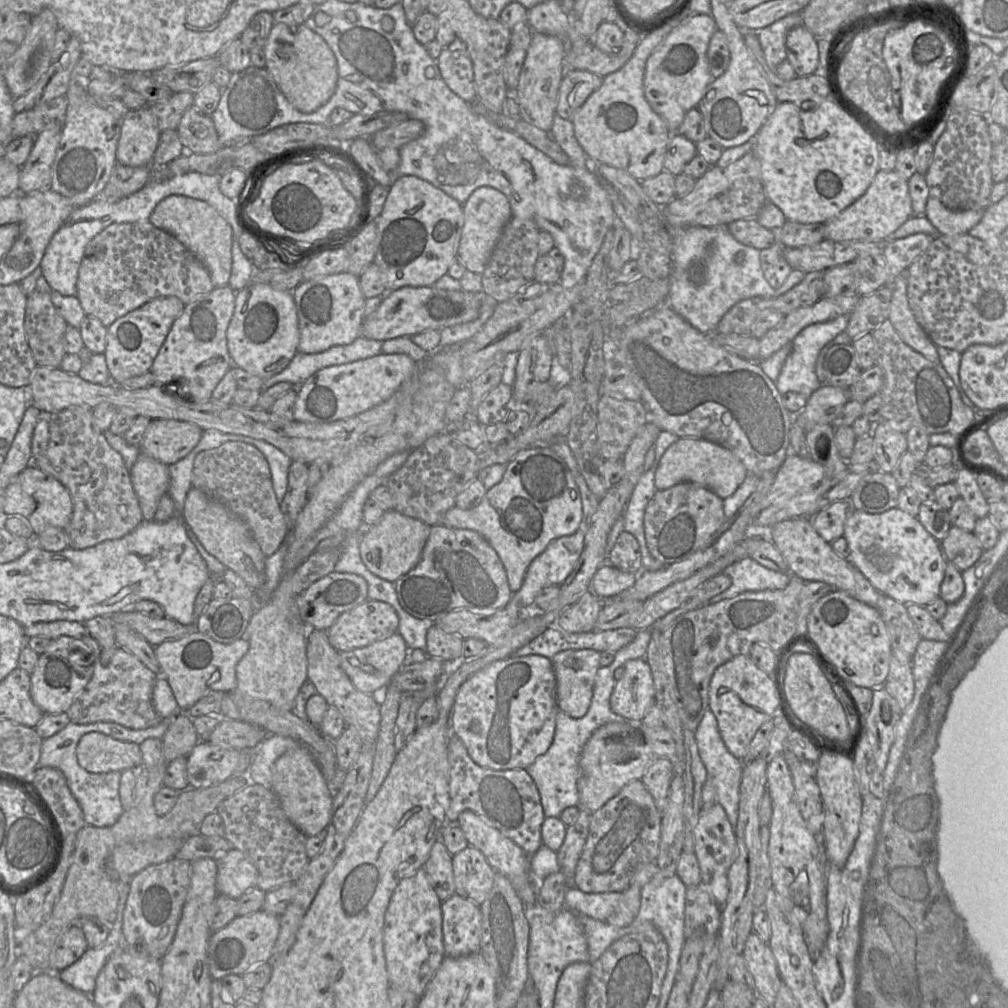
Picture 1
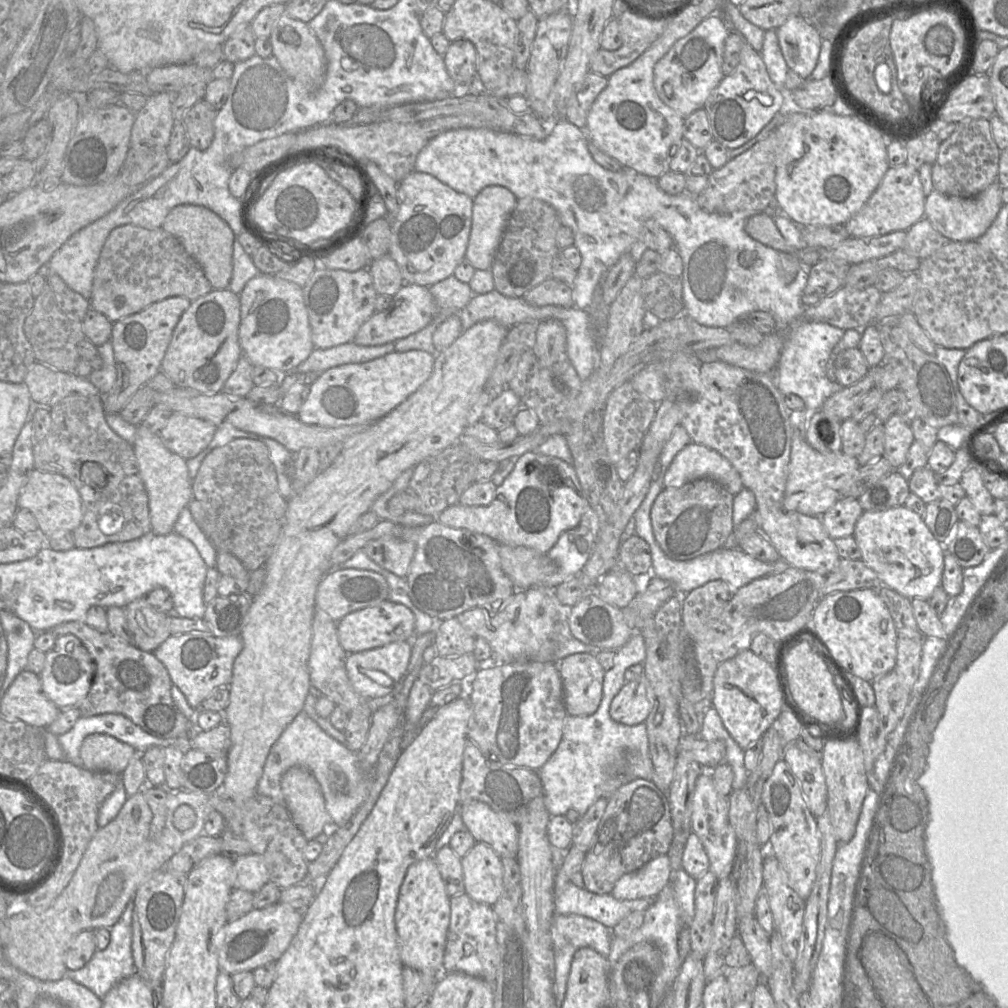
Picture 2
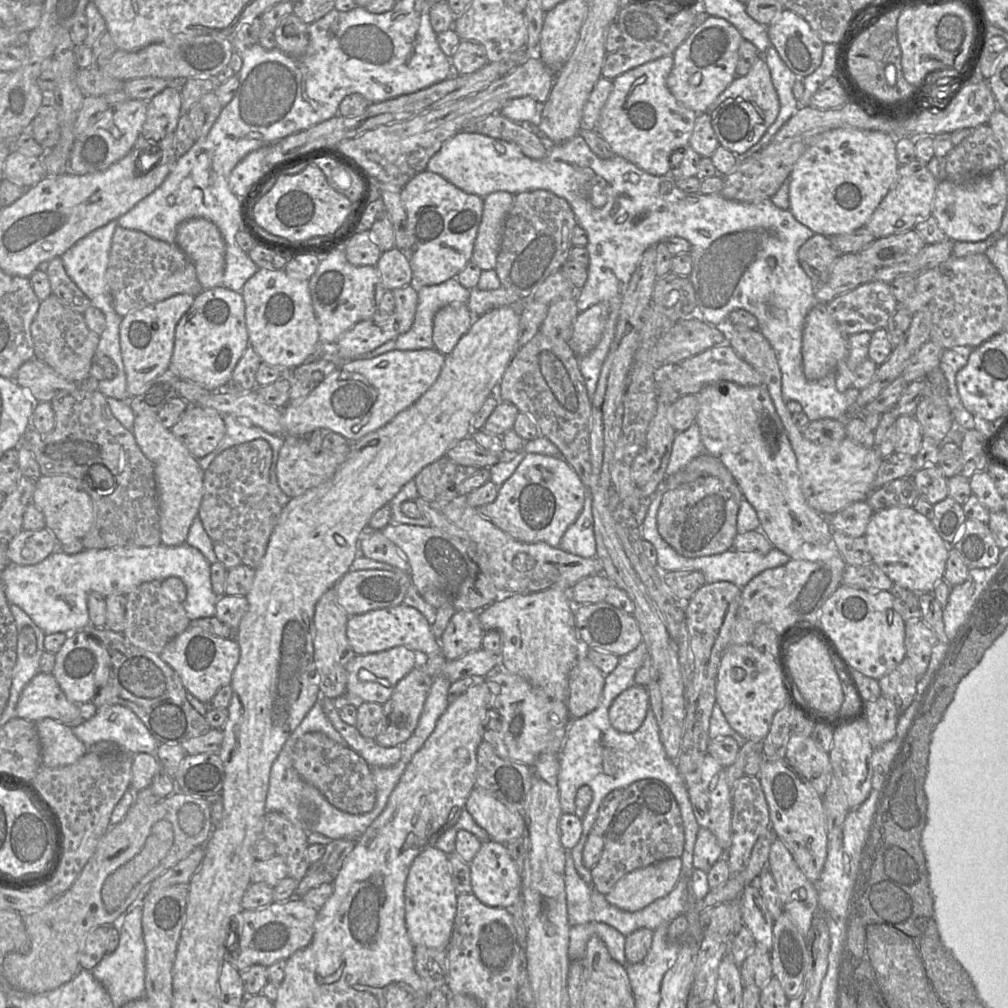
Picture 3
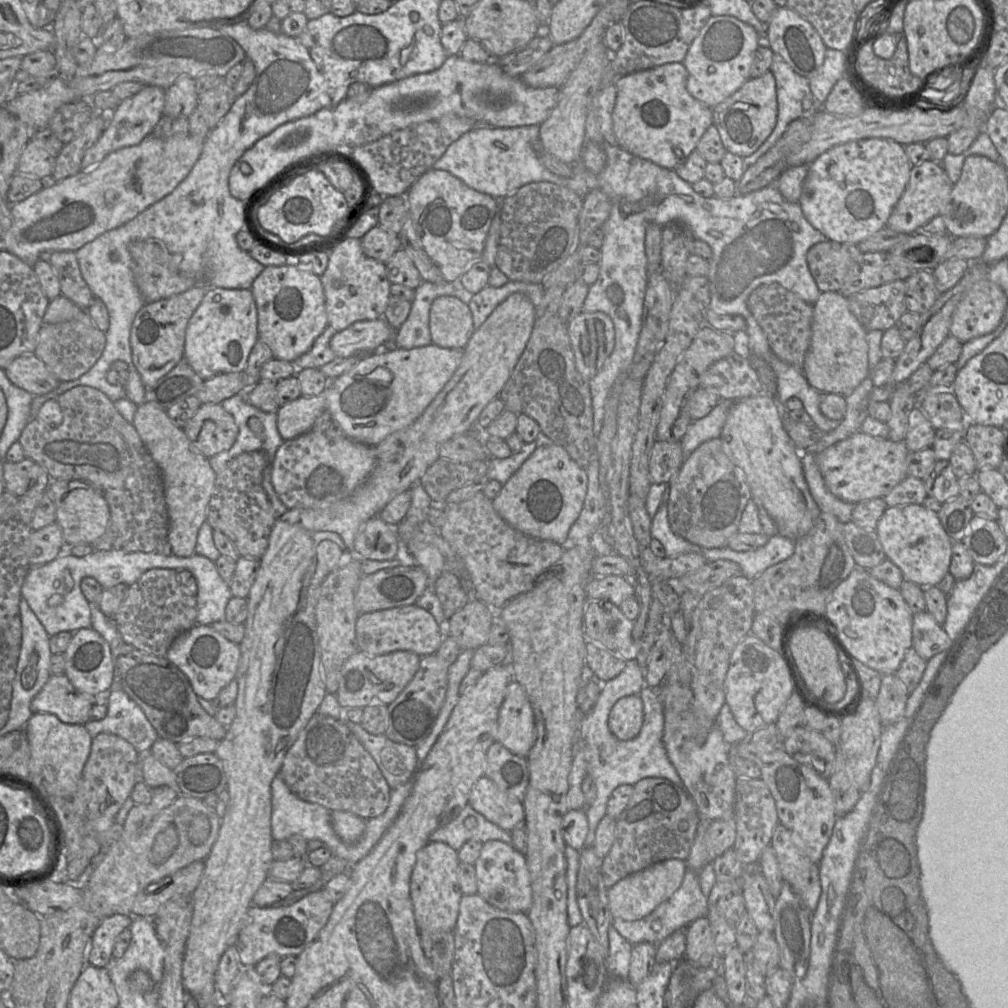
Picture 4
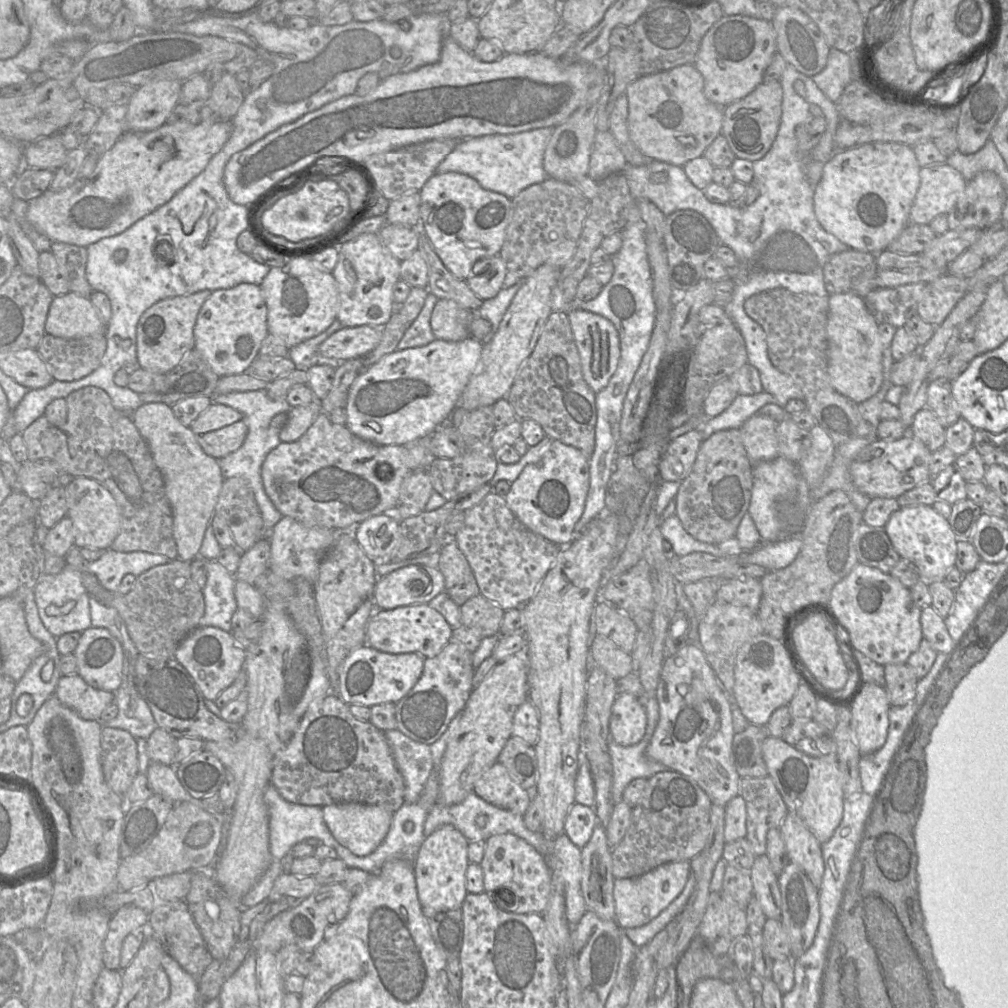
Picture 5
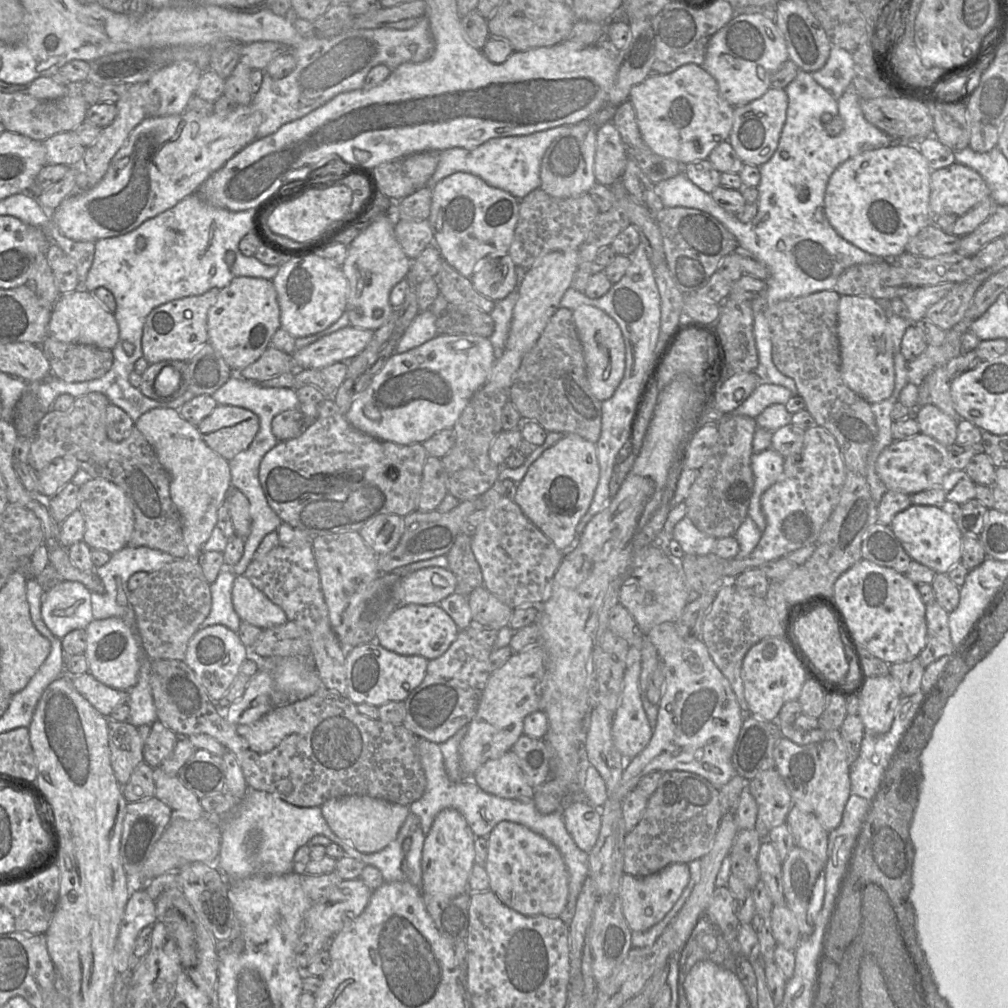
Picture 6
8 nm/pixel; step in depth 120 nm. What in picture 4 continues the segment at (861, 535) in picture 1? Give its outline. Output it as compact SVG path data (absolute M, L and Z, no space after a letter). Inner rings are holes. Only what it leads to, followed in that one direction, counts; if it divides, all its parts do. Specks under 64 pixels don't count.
M923 504L887 507L876 532L887 559L900 568L905 581L921 587L936 586L949 572L954 541L942 526L938 514Z

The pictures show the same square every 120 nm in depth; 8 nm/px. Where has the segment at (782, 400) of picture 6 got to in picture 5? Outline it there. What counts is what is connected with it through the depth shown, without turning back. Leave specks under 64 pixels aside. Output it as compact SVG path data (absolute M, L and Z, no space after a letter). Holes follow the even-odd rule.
M764 390L754 395L738 395L722 413L705 419L699 428L703 439L709 438L720 430L740 429L743 423L756 414L761 407L774 401L774 396Z

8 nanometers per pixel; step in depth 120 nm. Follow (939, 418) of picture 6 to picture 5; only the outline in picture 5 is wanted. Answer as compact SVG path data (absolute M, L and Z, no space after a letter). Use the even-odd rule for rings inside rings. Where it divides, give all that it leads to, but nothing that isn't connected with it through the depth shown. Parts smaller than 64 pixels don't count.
M928 407L915 415L909 434L922 441L931 452L945 446L946 428Z

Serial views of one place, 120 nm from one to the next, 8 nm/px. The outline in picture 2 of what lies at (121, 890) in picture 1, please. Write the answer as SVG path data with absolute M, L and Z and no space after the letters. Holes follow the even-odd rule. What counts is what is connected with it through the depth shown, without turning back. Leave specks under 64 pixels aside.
M133 897L129 900L119 920L110 928L110 941L103 950L96 950L91 959L78 970L69 970L66 974L75 982L87 987L99 998L120 981L136 974L132 956L132 914L134 909Z

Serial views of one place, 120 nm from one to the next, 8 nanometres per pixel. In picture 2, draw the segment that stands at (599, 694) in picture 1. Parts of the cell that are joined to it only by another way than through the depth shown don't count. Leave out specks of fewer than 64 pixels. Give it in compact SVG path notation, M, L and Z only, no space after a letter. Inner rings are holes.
M635 632L625 645L615 651L614 665L605 671L603 694L597 711L589 716L566 716L558 748L538 770L545 806L551 816L565 816L570 809L576 810L580 817L583 816L602 797L601 784L606 779L608 769L622 759L625 759L625 775L630 779L653 779L654 767L645 722L628 726L612 720L609 713L613 698L626 683L625 671L643 663L645 658L644 639L640 633Z

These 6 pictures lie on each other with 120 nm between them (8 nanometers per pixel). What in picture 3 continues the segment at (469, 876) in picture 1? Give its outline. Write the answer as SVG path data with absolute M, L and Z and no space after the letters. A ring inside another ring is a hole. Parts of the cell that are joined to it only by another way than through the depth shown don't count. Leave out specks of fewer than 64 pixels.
M493 840L482 841L481 847L469 864L472 893L489 907L510 908L521 899L522 879L511 858L507 845Z

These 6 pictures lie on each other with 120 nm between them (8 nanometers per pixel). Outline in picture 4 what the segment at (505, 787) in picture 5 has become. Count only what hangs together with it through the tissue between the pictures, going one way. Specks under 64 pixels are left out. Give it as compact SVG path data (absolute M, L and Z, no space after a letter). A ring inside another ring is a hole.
M485 775L473 786L468 803L488 821L509 832L525 821L523 802L505 793Z

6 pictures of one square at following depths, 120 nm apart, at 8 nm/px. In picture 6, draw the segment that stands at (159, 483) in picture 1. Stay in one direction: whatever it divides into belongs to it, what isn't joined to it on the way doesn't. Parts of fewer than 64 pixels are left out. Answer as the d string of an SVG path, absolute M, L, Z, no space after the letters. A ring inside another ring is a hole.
M161 407L149 410L138 418L135 426L152 446L159 462L169 474L170 496L182 518L187 557L199 557L202 546L217 524L218 509L232 487L229 461L213 451L203 440L197 426L186 421L176 409Z

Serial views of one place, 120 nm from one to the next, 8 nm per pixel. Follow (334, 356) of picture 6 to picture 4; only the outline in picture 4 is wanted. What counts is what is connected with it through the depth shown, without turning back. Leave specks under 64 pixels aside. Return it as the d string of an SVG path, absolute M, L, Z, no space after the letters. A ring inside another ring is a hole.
M383 317L358 321L336 332L330 340L330 348L340 358L368 355L382 350L393 335L394 331Z

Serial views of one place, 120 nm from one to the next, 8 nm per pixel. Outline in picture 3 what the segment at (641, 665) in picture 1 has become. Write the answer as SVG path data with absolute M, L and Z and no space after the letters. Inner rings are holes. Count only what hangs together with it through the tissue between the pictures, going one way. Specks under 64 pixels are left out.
M633 685L612 702L609 708L609 721L618 732L634 733L643 724L650 707L647 687Z

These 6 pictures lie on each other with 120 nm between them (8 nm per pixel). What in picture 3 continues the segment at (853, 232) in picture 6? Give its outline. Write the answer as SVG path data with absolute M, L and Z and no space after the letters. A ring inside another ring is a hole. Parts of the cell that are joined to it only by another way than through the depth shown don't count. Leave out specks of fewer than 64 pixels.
M836 128L821 134L795 163L789 180L789 210L814 233L834 236L864 227L896 181L900 164L896 142L889 134L856 128Z

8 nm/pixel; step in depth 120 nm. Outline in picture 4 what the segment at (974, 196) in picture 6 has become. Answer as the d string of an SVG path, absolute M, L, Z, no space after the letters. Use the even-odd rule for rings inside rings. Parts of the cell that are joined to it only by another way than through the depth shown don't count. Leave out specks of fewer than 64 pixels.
M928 160L914 165L910 178L900 199L894 206L886 227L898 233L911 234L921 231L923 225L935 216L941 216L953 188L945 169L937 162Z

